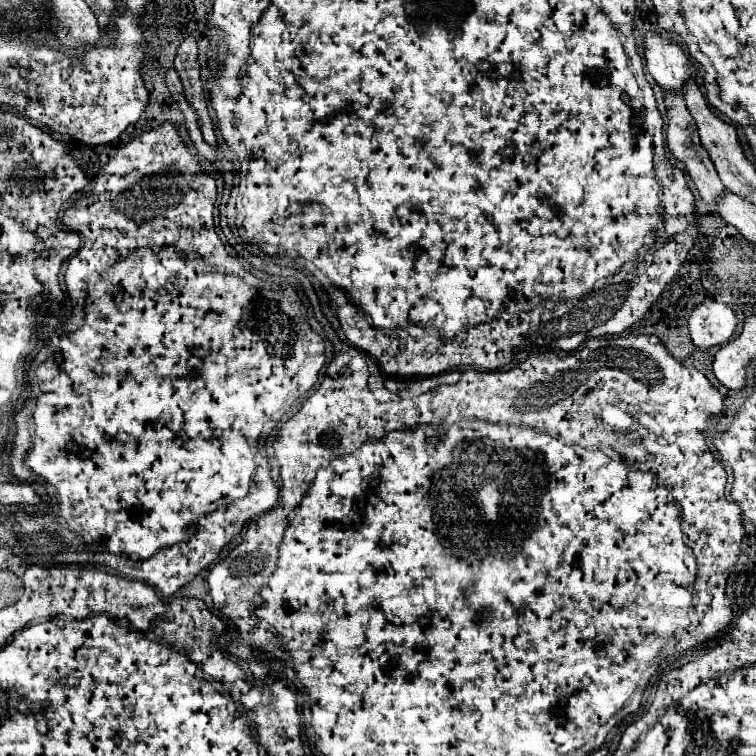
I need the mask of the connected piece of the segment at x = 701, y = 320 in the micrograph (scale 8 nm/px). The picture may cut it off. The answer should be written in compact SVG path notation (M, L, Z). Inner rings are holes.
M710 300L692 310L688 328L698 348L712 348L716 344L726 344L734 336L736 316L728 304Z

